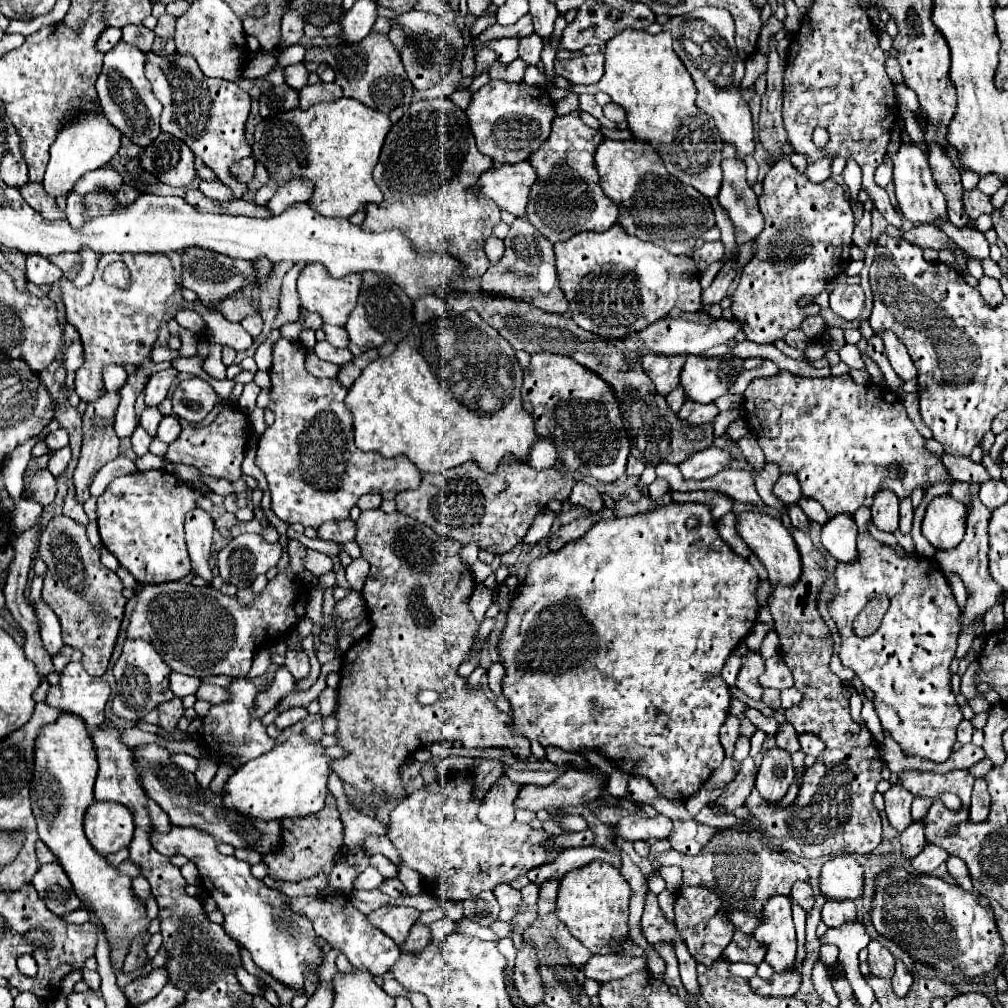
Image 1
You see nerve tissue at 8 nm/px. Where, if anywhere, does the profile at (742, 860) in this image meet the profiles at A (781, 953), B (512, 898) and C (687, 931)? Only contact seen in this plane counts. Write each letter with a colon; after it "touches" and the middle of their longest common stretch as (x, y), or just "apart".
A: touches (763, 909)
B: apart
C: touches (718, 898)

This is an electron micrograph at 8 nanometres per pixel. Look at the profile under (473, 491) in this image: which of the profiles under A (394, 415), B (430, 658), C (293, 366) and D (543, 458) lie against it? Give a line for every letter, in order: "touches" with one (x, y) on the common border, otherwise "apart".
A: touches (466, 463)
B: touches (430, 527)
C: touches (413, 489)
D: touches (538, 470)

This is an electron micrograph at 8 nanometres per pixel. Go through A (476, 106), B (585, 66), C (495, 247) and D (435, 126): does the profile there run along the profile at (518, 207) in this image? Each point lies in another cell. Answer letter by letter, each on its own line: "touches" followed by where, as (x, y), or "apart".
A: touches (510, 163)
B: apart
C: apart
D: touches (488, 199)

